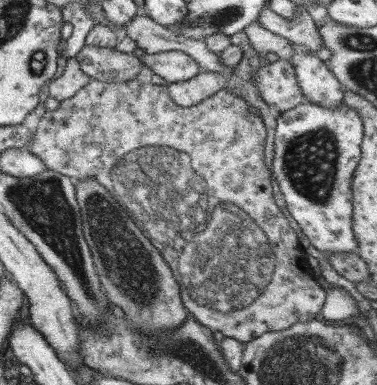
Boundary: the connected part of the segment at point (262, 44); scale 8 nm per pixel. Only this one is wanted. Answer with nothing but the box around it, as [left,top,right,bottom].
[244,22,296,60]

